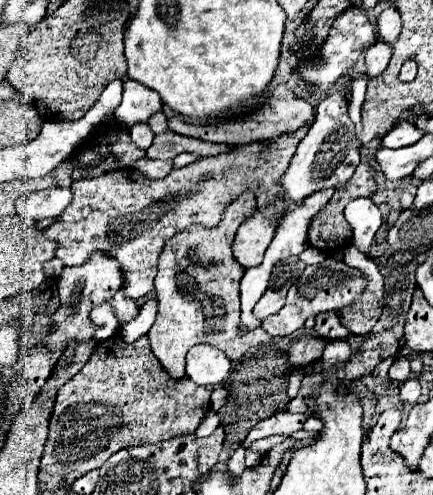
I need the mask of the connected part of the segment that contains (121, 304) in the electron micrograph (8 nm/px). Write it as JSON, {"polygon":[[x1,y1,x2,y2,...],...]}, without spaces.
{"polygon":[[118,291,118,293,112,297,110,305,112,305,114,313,116,313,116,319,118,319,120,327,126,325,128,321,132,321,132,319,138,315,138,305,136,305,136,301,124,297,122,291]]}

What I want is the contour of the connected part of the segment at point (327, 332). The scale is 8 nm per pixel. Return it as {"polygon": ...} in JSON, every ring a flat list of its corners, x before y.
{"polygon":[[320,313,316,317,316,325,314,325,314,331,324,337,324,339,346,339,348,337,348,329,340,323,340,317,338,313]]}

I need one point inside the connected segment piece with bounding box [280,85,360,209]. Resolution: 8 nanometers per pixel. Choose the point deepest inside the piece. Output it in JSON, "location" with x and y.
{"location":[326,157]}

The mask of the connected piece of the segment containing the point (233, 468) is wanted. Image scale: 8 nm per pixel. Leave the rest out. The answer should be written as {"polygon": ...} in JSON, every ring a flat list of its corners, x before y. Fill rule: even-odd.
{"polygon":[[238,447,238,449,234,451,234,455,228,459,228,471,232,473,234,479,240,477,240,473,244,473,244,469,246,469,244,453,246,453,246,449,244,449,244,447]]}

